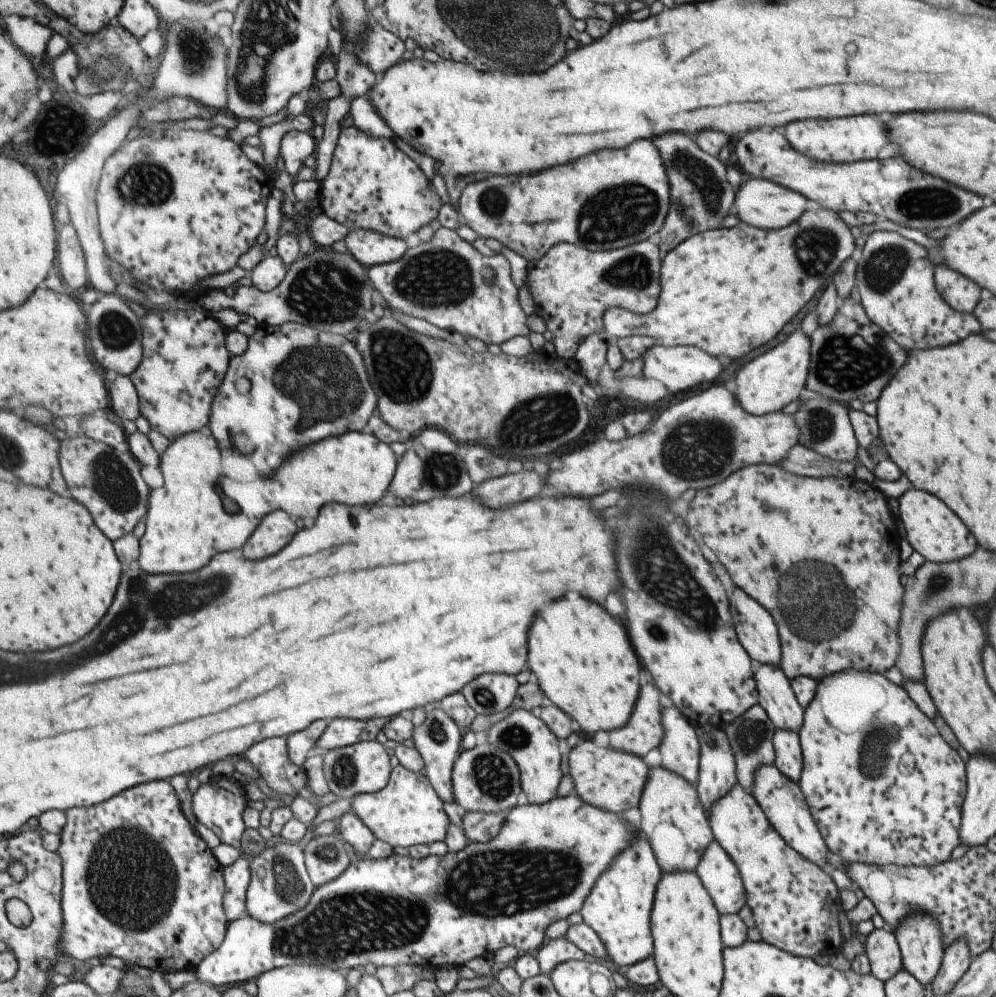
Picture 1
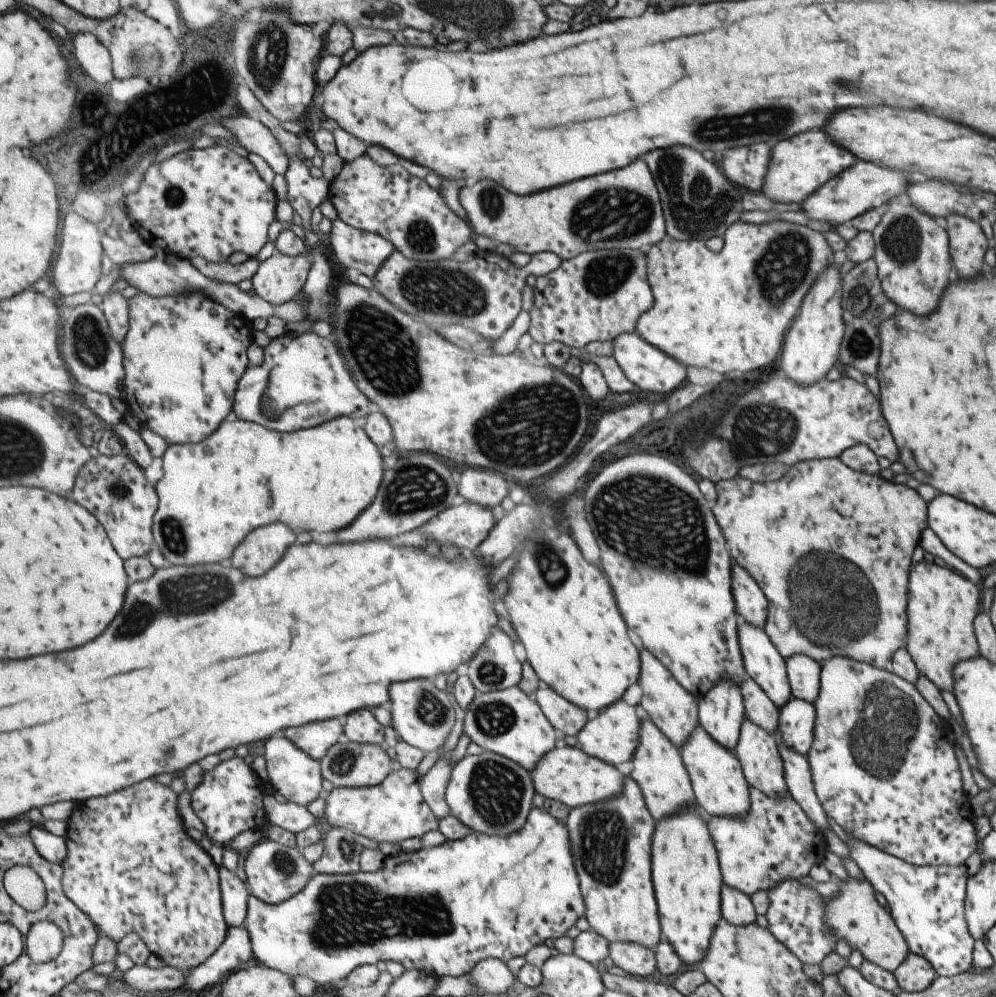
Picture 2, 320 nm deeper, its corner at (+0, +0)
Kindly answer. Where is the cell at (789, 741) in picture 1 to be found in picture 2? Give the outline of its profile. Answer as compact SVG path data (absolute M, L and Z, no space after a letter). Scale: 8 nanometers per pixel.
M791 696L779 708L779 738L795 752L805 755L810 749L816 712L814 704Z

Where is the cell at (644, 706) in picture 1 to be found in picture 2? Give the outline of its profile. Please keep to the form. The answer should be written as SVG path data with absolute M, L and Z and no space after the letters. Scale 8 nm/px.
M621 699L601 710L597 717L591 719L576 740L588 755L613 766L619 766L619 764L625 764L631 758L631 754L634 754L635 746L638 746L640 724L639 718L635 716L633 704L629 706L627 701Z

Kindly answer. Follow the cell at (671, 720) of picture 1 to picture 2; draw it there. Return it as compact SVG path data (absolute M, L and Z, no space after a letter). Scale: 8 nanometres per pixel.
M645 647L641 648L641 672L636 683L642 690L642 698L636 703L643 707L648 719L675 746L685 744L694 726L698 724L696 713L698 699L678 683L667 667L664 667L662 662L659 662L659 659L655 658L655 655L652 655Z

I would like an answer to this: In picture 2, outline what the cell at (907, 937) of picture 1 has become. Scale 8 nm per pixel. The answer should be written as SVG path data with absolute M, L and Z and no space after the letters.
M849 836L846 846L849 858L859 867L863 878L884 896L909 953L925 958L937 977L952 977L971 968L975 940L968 933L964 919L967 878L964 864L915 866Z

